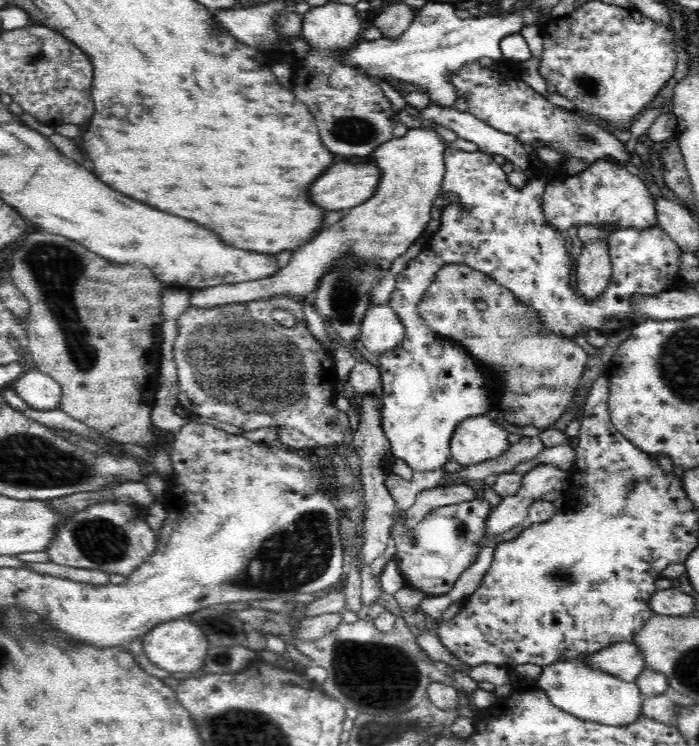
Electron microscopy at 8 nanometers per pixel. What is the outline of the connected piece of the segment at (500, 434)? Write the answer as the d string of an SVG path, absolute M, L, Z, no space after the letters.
M488 416L472 417L457 426L449 447L451 458L462 466L492 460L511 445L502 421L491 420Z

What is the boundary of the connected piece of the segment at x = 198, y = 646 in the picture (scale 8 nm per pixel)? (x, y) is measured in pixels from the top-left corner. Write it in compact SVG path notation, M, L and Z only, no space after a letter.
M172 620L159 624L142 637L145 656L160 668L168 672L200 672L204 669L204 659L210 644L198 624L190 620Z

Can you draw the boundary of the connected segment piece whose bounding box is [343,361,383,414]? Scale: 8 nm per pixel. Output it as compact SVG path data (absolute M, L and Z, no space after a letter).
M367 361L357 362L356 366L350 370L350 378L343 386L346 397L354 398L354 394L370 394L378 397L379 413L382 414L382 380L380 370Z

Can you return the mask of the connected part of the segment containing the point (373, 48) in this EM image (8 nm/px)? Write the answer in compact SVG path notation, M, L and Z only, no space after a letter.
M428 1L426 5L416 11L416 17L414 17L406 32L403 32L398 38L382 37L373 41L364 40L357 46L347 48L341 58L341 63L348 66L348 68L360 69L369 77L374 78L375 81L391 77L398 81L419 86L423 92L428 94L431 102L442 107L454 107L454 102L458 98L458 91L456 91L456 87L452 87L452 79L450 79L454 72L458 72L466 64L477 62L480 58L486 58L486 56L492 58L495 63L499 59L504 59L500 48L500 40L507 34L520 33L525 24L535 24L534 26L541 29L546 26L546 24L543 26L537 25L541 13L538 10L528 8L528 6L518 12L510 10L507 16L484 16L475 12L474 17L468 19L458 18L454 13L453 4L444 2Z

